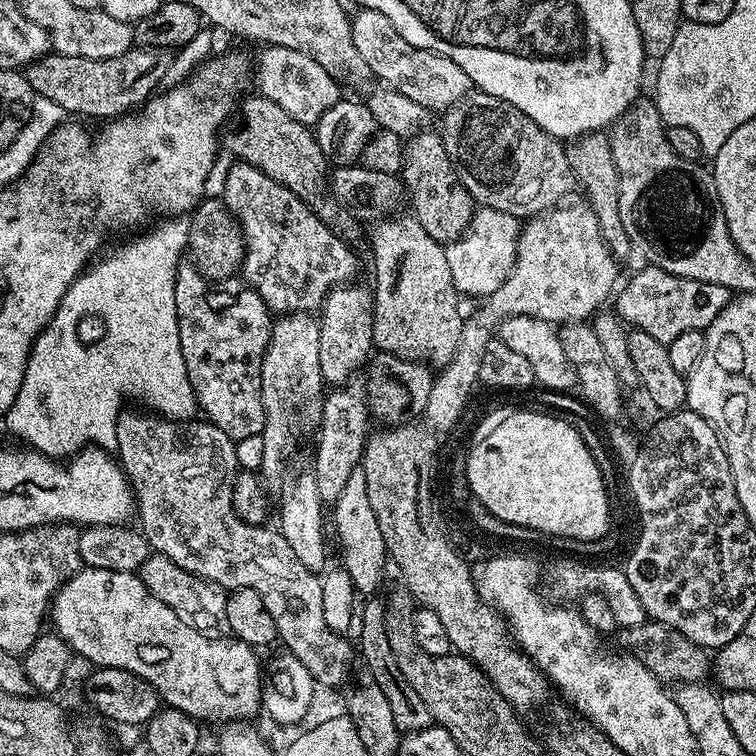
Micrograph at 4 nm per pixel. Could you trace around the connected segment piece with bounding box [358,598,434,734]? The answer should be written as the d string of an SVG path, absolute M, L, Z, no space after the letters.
M376 598L369 599L368 605L359 613L360 624L360 648L358 644L358 656L364 659L364 664L368 667L371 683L386 694L386 703L390 706L390 714L394 714L394 726L401 734L417 732L423 728L433 727L434 721L430 710L426 710L426 702L418 698L418 693L402 678L402 670L398 670L398 662L394 659L394 650L390 650L390 638L386 638L386 622L384 621L384 605Z

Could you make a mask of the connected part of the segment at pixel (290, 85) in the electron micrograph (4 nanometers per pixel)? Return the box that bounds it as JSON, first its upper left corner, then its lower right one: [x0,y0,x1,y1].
[256,44,342,126]

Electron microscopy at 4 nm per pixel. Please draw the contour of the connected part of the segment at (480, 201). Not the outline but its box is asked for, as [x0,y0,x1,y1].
[439,90,574,220]

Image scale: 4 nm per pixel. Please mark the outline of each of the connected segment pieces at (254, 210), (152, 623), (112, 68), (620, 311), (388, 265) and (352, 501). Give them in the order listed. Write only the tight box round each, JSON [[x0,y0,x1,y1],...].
[[222,162,356,313],[50,567,262,726],[26,46,173,118],[614,266,730,344],[372,214,465,366],[332,466,390,595]]

